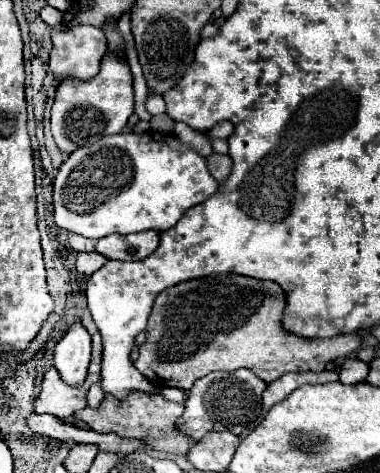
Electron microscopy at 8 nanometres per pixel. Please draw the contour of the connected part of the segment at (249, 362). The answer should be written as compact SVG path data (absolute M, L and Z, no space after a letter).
M211 275L203 279L193 279L165 289L155 299L155 307L149 315L147 339L139 345L139 357L135 367L157 387L177 387L191 389L191 385L211 371L237 371L241 367L253 371L265 383L279 379L289 371L323 371L327 361L347 357L361 347L361 335L341 333L331 339L309 339L289 333L283 325L283 311L287 307L285 291L273 281L251 279L243 275Z

